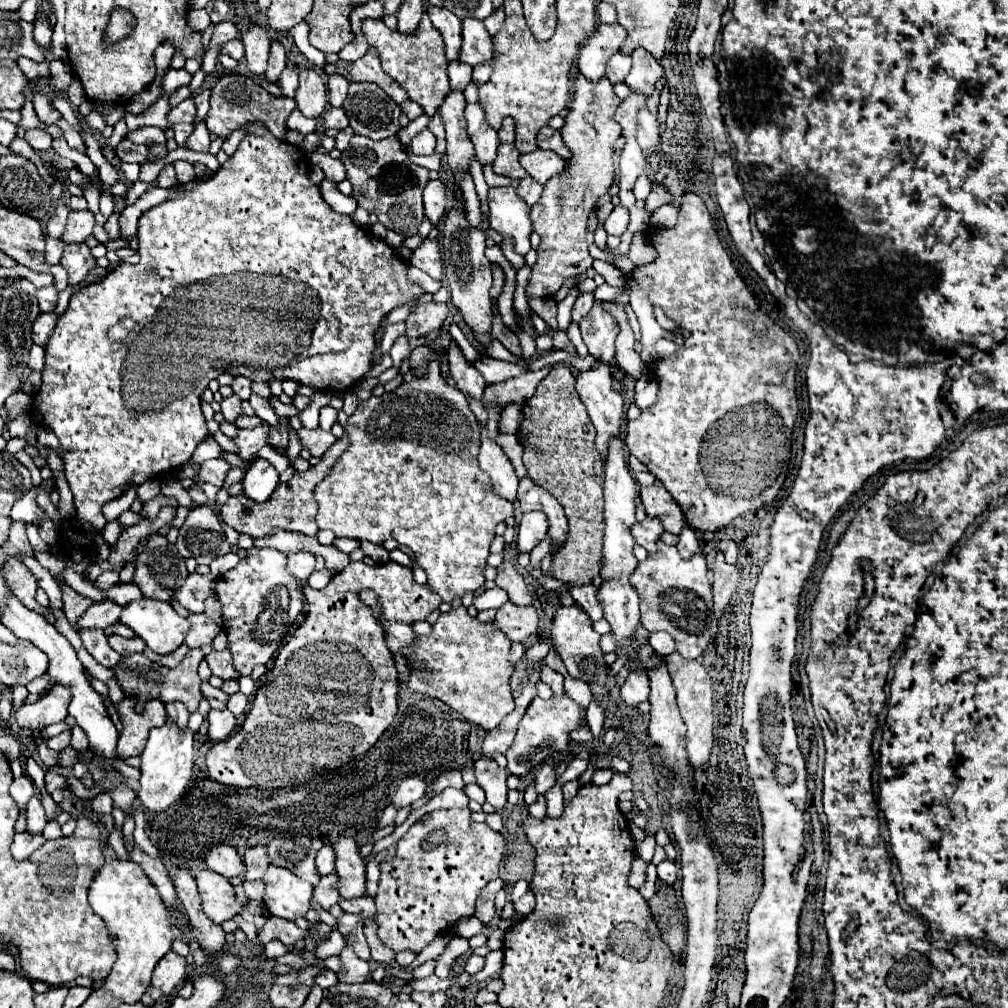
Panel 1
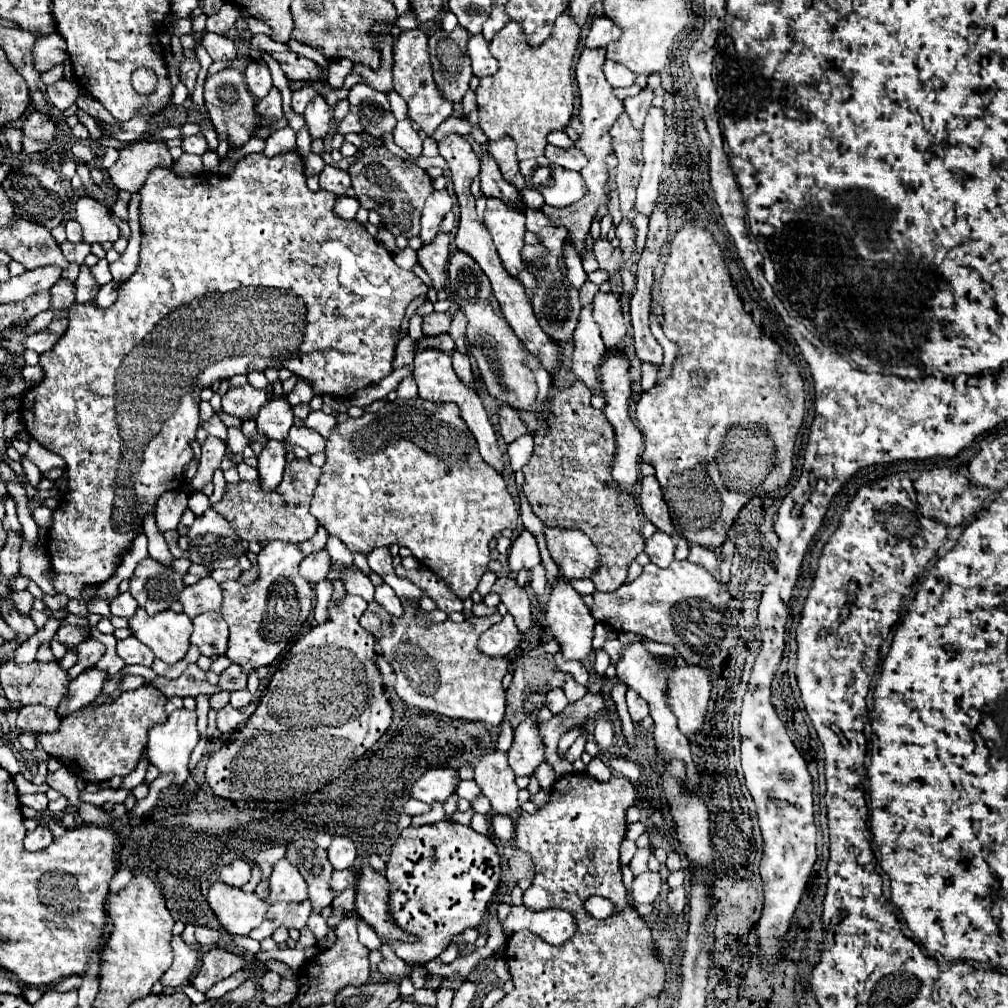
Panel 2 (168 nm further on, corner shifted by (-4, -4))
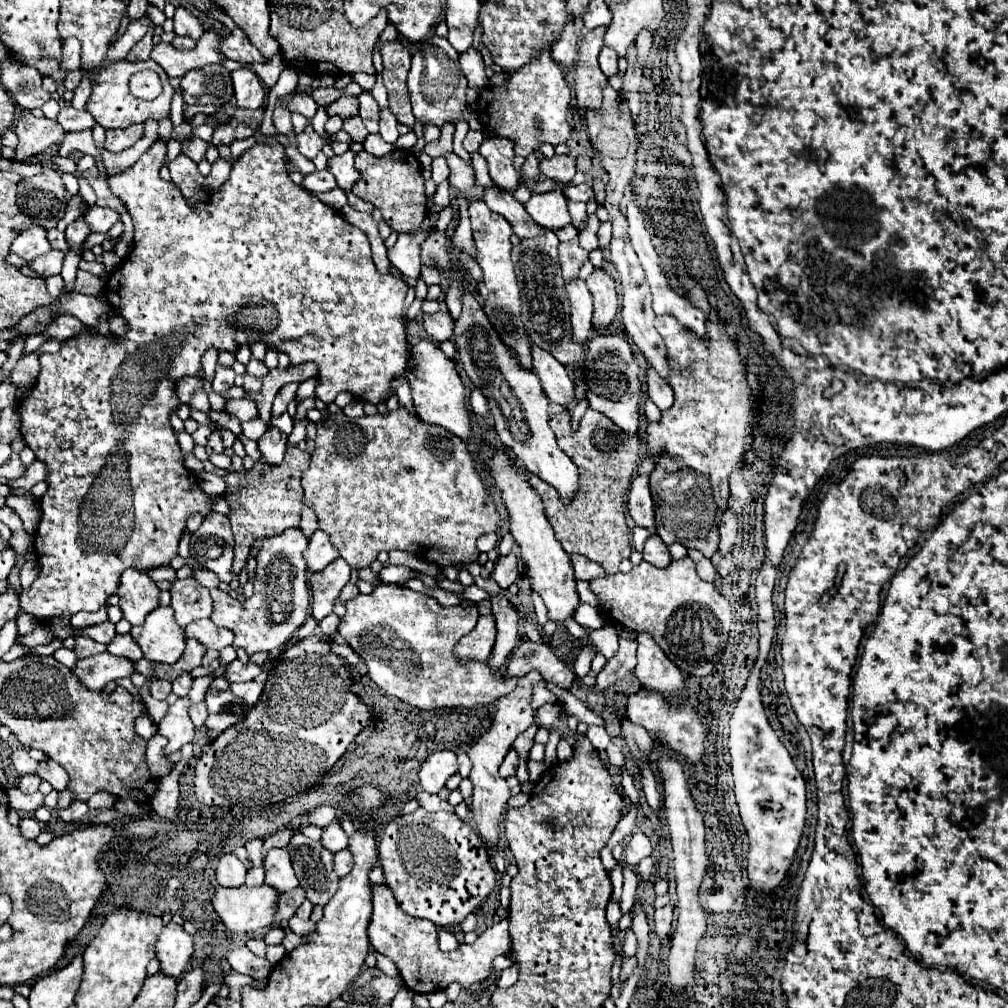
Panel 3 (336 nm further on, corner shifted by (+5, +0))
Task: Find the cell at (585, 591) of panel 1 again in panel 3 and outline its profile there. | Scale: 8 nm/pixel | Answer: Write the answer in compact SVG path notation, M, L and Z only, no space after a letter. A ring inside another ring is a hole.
M689 557L671 561L663 569L641 561L631 573L593 579L591 589L599 597L599 611L609 623L635 633L649 633L667 657L689 675L705 677L713 673L721 651L727 647L733 611L715 585L697 575L695 563Z

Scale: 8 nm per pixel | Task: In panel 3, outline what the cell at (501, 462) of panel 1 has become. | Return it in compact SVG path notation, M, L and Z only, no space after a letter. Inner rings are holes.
M423 339L411 347L405 375L407 375L411 391L413 391L415 413L423 421L441 425L441 427L449 429L451 433L455 433L457 437L461 437L463 441L471 439L473 425L471 425L471 413L467 409L467 405L469 405L467 391L465 391L465 385L461 381L461 375L459 375L453 359L449 359L433 341Z

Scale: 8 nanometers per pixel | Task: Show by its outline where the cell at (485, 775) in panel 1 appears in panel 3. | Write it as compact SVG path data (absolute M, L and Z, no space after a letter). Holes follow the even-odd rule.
M529 673L529 675L521 677L517 689L497 701L497 709L495 709L495 717L493 717L491 729L467 751L467 755L471 759L471 765L473 765L471 773L469 773L469 779L473 783L471 809L473 809L479 833L485 835L485 837L487 835L489 837L497 837L499 835L499 821L501 821L501 817L503 817L503 813L507 809L507 801L511 797L507 781L499 775L499 765L501 765L503 757L507 755L507 751L511 749L511 745L517 739L517 735L523 733L535 721L535 711L529 707L529 699L531 699L531 685L535 681L539 681L539 679L541 679L539 673Z

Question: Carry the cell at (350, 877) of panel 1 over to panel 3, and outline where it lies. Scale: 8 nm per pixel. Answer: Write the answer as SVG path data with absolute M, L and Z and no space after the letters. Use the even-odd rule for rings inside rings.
M371 885L371 895L373 895L373 915L367 927L369 941L377 953L393 959L405 985L415 993L431 993L437 989L445 989L453 981L457 981L461 987L469 987L473 983L485 981L493 971L491 967L493 959L497 955L509 953L511 949L511 941L507 933L507 923L509 923L507 917L487 927L473 945L463 943L459 945L459 949L455 949L455 953L443 953L437 947L437 927L431 921L413 919L405 915L399 909L387 885Z

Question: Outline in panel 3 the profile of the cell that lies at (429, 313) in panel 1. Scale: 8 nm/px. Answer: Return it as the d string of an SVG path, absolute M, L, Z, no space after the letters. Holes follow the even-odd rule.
M437 311L433 315L423 315L423 327L427 331L427 335L435 341L447 341L451 339L451 331L453 331L453 319L449 317L449 313L445 311Z

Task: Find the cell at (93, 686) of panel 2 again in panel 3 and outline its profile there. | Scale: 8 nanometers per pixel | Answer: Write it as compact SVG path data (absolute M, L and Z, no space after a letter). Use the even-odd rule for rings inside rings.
M99 653L95 657L79 659L73 667L73 675L91 691L101 691L109 681L115 681L119 677L129 677L133 673L133 663L115 657L111 653Z

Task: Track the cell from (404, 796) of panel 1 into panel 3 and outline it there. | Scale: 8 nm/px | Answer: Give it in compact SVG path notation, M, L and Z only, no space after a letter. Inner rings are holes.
M439 751L427 757L419 769L419 785L427 793L439 793L445 781L457 773L457 757L453 751Z

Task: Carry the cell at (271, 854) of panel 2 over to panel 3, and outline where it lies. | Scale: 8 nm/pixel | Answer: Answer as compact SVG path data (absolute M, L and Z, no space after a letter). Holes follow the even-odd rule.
M281 829L281 831L273 833L273 835L269 835L269 837L263 841L263 855L267 855L267 853L269 853L271 849L275 849L275 847L285 847L285 845L289 843L289 839L291 839L289 829Z

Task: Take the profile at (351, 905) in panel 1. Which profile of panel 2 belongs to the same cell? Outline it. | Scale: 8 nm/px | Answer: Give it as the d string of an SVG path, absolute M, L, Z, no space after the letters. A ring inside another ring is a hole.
M362 919L358 921L358 933L360 933L360 941L368 947L368 949L380 949L382 947L382 939L374 933L374 929L370 925L366 925Z

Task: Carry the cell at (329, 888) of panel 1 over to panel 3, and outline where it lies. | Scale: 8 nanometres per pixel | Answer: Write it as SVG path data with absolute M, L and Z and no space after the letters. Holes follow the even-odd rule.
M343 849L339 853L335 853L335 859L333 859L333 871L339 875L339 877L345 877L349 871L351 871L351 853L349 849Z

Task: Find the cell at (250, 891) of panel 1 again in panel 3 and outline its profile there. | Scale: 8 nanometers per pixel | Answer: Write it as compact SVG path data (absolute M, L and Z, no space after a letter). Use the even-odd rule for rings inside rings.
M255 867L251 871L247 871L247 887L261 887L263 885L263 867Z

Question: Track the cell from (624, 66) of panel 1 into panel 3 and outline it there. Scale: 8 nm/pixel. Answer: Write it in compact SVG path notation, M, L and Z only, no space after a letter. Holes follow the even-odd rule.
M603 49L601 55L599 55L599 65L601 65L601 71L607 75L607 77L613 77L617 75L617 55L611 51L611 49Z

